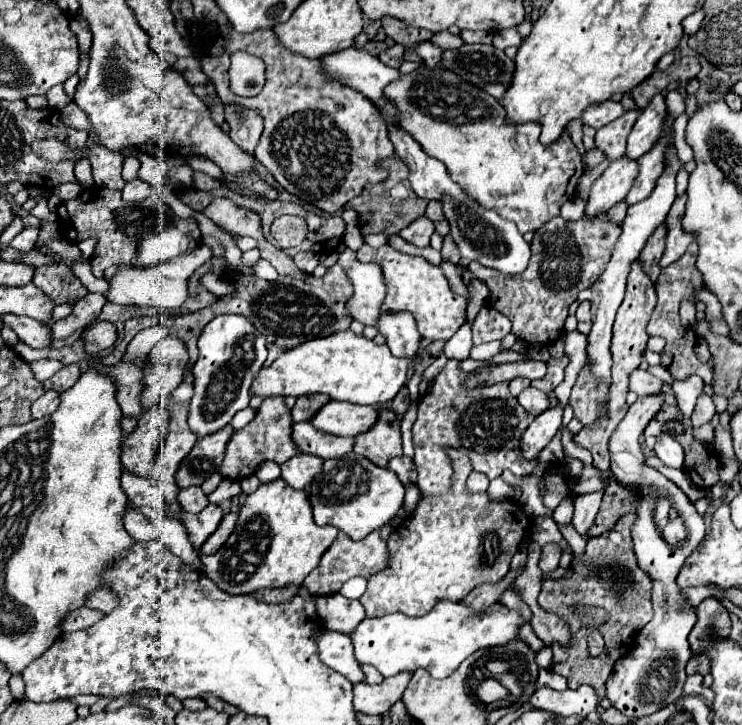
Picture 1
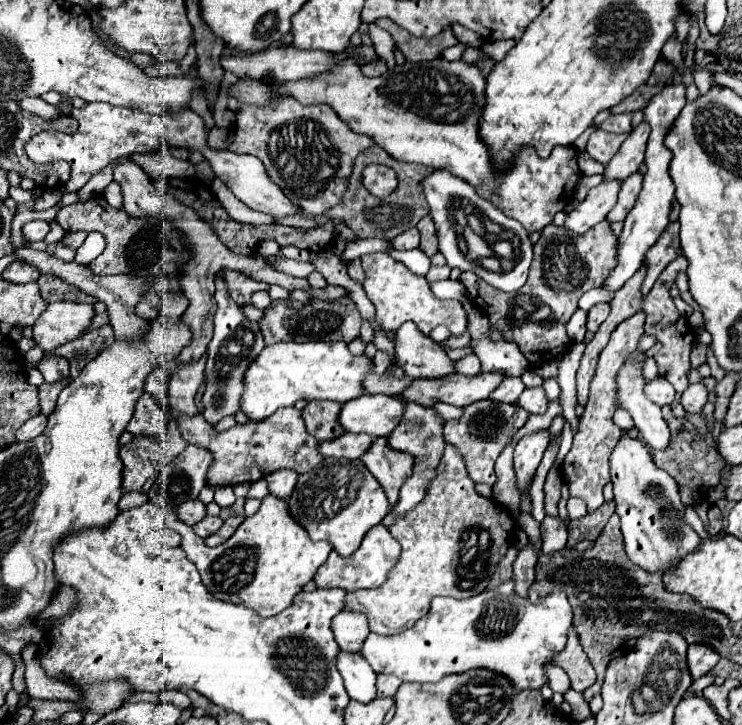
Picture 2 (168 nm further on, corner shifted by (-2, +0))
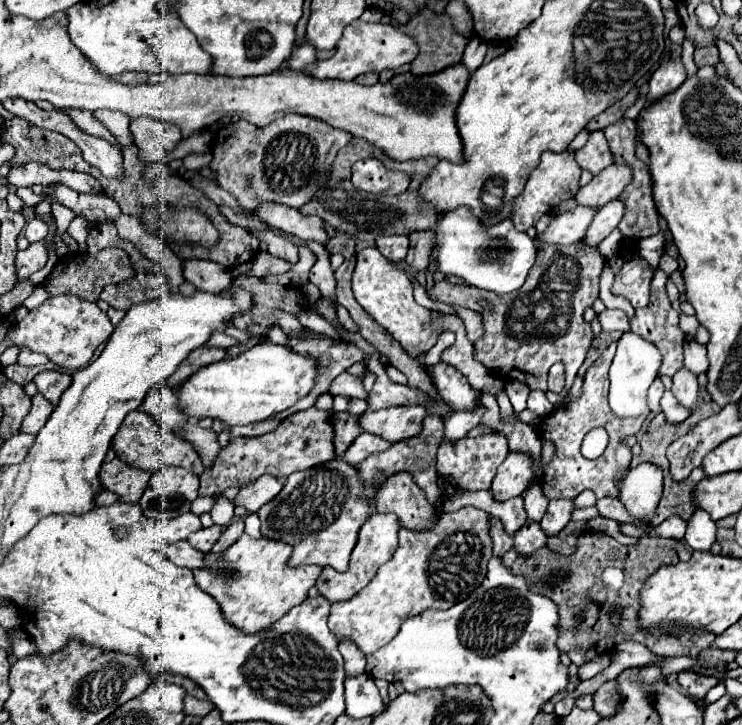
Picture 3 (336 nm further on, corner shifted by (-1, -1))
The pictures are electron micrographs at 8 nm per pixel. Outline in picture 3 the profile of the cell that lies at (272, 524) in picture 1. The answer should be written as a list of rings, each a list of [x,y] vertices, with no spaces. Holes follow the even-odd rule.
[[[246,533],[228,551],[220,555],[208,553],[206,559],[208,563],[204,571],[194,571],[196,585],[218,601],[226,623],[230,623],[232,627],[244,633],[258,633],[262,629],[268,629],[272,623],[284,617],[292,607],[300,605],[308,597],[310,587],[314,587],[322,571],[320,567],[284,567],[284,559],[288,559],[288,547],[284,547],[284,543],[272,543],[272,539],[264,539],[264,537],[252,539]]]

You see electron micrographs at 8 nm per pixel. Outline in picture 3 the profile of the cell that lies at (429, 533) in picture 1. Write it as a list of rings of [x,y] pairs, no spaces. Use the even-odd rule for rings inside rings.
[[[462,507],[454,513],[442,513],[436,527],[426,533],[414,533],[400,529],[400,543],[396,553],[384,567],[378,569],[374,579],[352,599],[338,601],[330,607],[328,629],[338,641],[352,641],[364,655],[370,655],[384,647],[400,629],[404,619],[420,615],[428,609],[448,609],[454,603],[466,599],[484,579],[488,559],[492,557],[492,539],[488,535],[488,513],[476,507]]]

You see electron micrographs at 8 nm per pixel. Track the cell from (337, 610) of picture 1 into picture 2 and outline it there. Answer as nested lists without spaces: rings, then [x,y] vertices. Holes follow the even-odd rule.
[[[341,610],[339,614],[335,614],[331,622],[331,630],[335,634],[339,648],[349,650],[349,652],[359,652],[361,642],[371,632],[365,620],[365,614],[351,612],[351,610]]]

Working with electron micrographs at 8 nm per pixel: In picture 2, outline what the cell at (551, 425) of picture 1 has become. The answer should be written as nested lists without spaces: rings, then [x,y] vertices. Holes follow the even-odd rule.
[[[549,430],[527,434],[517,442],[513,464],[515,464],[519,488],[525,488],[525,484],[533,478],[547,444],[549,444]]]

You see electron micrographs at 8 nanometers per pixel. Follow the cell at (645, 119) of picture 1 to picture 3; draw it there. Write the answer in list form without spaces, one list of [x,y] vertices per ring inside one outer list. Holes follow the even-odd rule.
[[[612,163],[608,169],[602,171],[602,175],[596,175],[586,187],[580,187],[574,199],[582,207],[600,209],[624,191],[628,179],[632,179],[632,171],[628,171],[628,167],[616,167]]]

